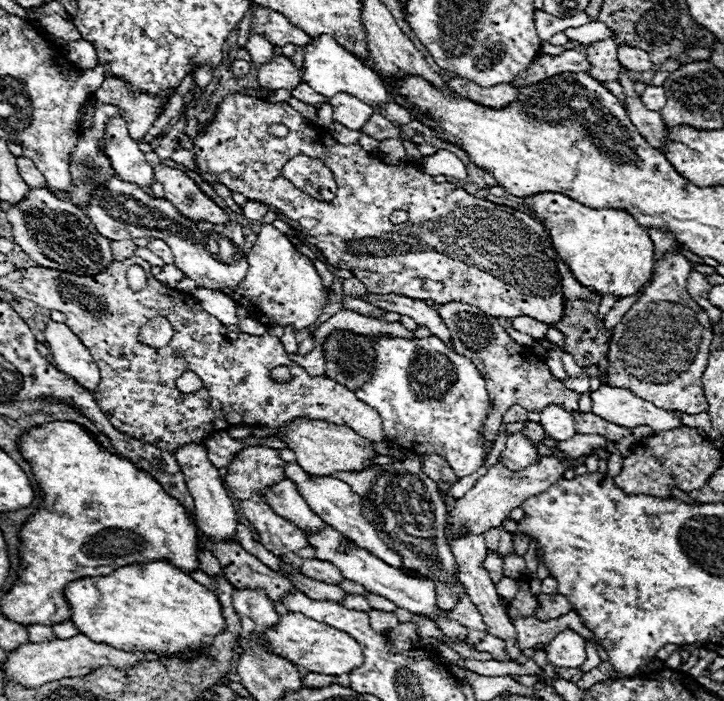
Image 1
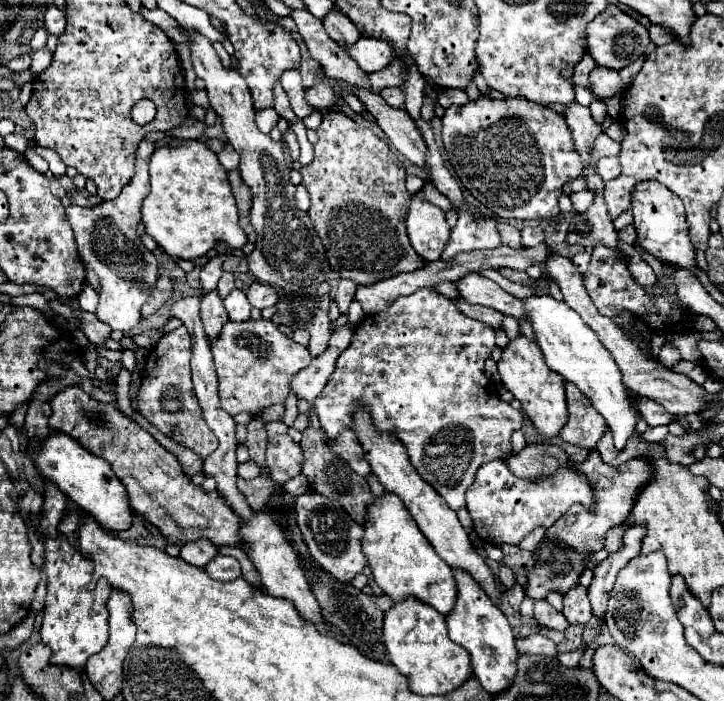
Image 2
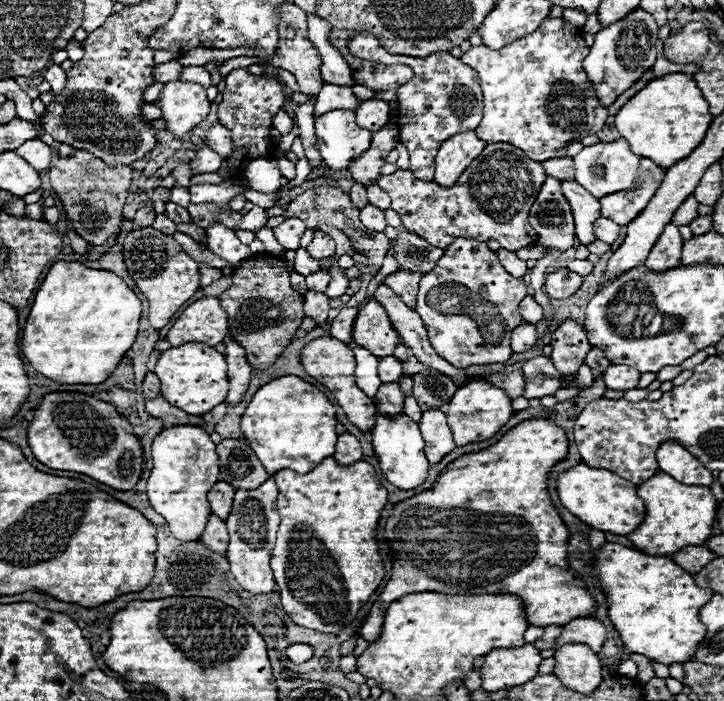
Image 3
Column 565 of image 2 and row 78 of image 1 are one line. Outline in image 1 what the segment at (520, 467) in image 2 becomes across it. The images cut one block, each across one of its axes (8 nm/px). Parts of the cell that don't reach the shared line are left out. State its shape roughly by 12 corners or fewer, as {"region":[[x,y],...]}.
{"region":[[454,76],[448,86],[488,108],[502,108],[516,100],[510,84],[482,88]]}

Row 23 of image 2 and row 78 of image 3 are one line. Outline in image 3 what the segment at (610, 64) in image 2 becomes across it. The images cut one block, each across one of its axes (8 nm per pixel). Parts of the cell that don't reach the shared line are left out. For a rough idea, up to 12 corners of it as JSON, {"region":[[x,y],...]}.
{"region":[[640,6],[604,26],[584,58],[610,106],[656,60],[658,24]]}

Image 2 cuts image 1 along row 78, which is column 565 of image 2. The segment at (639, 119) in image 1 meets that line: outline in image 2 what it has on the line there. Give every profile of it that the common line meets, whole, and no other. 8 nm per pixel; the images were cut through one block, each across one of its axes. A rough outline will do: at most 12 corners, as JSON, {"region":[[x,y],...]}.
{"region":[[546,600],[534,602],[534,616],[540,626],[564,630],[570,626],[564,614]]}

